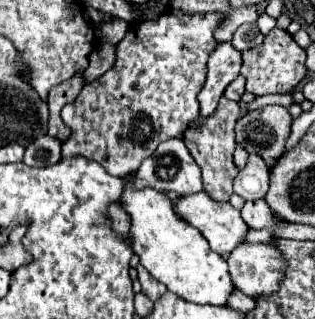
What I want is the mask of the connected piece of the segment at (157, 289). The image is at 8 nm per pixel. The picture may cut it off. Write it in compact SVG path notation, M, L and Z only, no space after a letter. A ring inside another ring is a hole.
M138 266L136 270L138 270L138 280L140 280L140 284L142 284L142 292L144 292L150 300L158 300L162 294L166 294L168 288L166 288L162 282L158 282L156 278L152 278L152 276L148 274L148 270L144 270L142 266Z

